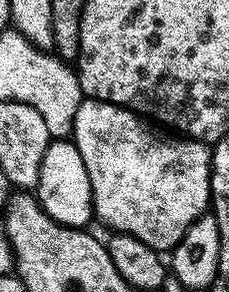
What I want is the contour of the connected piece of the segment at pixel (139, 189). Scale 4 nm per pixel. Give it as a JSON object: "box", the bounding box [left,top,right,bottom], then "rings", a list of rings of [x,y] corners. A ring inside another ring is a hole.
{"box":[72,99,212,251],"rings":[[[84,99],[80,103],[75,115],[72,140],[80,151],[80,159],[84,159],[84,171],[88,171],[88,179],[92,183],[94,217],[102,220],[107,225],[107,230],[128,233],[140,239],[140,243],[159,251],[172,251],[180,239],[184,239],[188,227],[192,227],[192,223],[196,223],[211,208],[212,149],[207,142],[175,135],[170,131],[159,131],[133,109],[93,99]]]}

